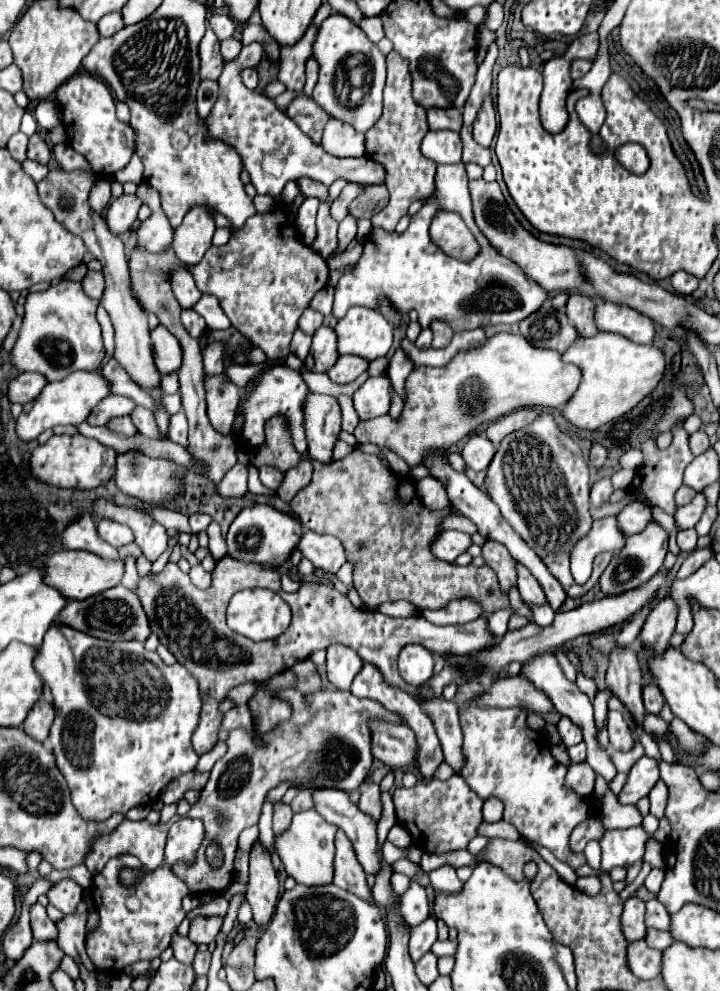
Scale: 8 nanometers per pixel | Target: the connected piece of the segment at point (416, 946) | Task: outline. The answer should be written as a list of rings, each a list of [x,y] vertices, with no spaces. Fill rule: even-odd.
[[[428,916],[424,922],[420,922],[420,926],[414,926],[410,930],[408,949],[412,960],[416,962],[422,958],[431,950],[434,942],[436,942],[436,920]]]

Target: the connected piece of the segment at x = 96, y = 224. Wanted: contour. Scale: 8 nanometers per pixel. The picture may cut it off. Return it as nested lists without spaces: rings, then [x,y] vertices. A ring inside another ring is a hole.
[[[50,170],[44,180],[38,182],[38,194],[40,200],[52,210],[54,218],[72,234],[80,236],[88,248],[88,252],[102,262],[104,278],[106,278],[106,292],[102,298],[104,310],[110,314],[110,320],[116,330],[116,360],[128,370],[132,380],[142,388],[156,388],[160,386],[160,372],[154,366],[152,356],[152,344],[150,344],[150,330],[148,330],[148,314],[146,310],[136,302],[136,294],[132,294],[132,282],[128,274],[128,260],[124,254],[122,240],[108,230],[108,224],[104,222],[102,214],[96,214],[88,204],[88,194],[92,186],[98,182],[98,176],[94,172],[84,170]]]

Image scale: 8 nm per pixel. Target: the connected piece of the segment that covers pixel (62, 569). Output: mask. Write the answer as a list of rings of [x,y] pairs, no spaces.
[[[60,550],[60,552],[52,554],[52,558],[44,560],[42,570],[44,570],[44,582],[48,582],[48,586],[60,590],[60,594],[64,594],[64,598],[84,600],[92,594],[100,594],[100,590],[108,590],[108,588],[120,584],[122,574],[124,574],[124,562],[122,560],[120,562],[104,562],[96,554],[76,552],[76,550]]]

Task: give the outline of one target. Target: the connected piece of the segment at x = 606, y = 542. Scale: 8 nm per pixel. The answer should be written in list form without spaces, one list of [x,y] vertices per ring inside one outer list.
[[[608,516],[602,520],[594,520],[590,532],[576,542],[570,554],[570,570],[577,584],[583,585],[590,578],[594,556],[606,550],[622,550],[624,534],[616,526],[616,518]]]

